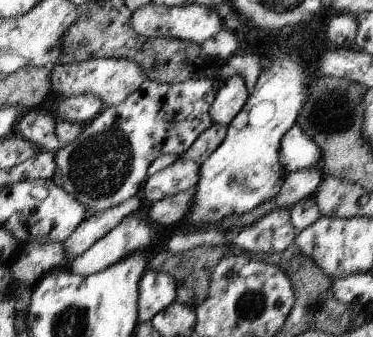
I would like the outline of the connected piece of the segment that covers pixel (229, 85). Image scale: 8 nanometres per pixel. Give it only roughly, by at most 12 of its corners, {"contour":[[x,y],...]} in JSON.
{"contour":[[237,75],[220,85],[209,110],[214,125],[228,126],[249,96]]}

